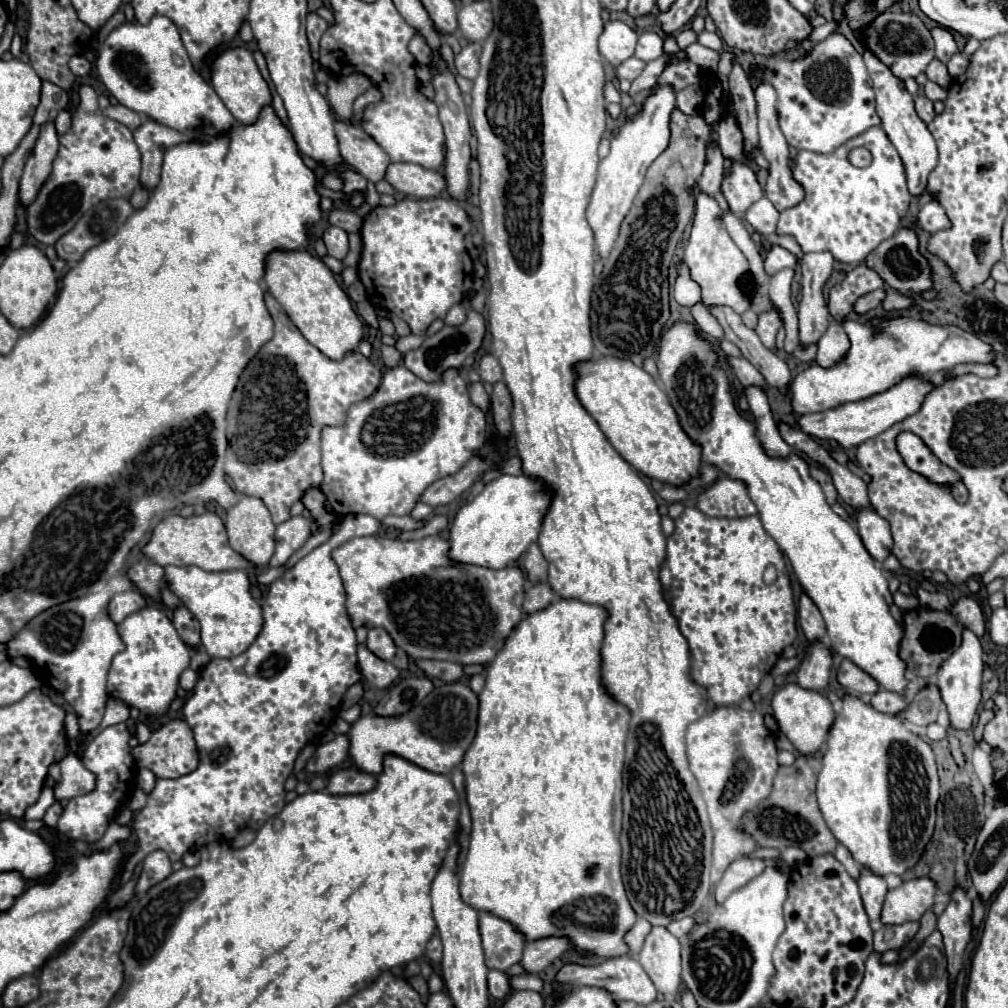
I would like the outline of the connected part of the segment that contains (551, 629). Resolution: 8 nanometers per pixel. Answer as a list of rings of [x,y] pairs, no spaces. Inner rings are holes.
[[[558,599],[558,601],[556,601],[556,603],[550,603],[550,605],[548,605],[548,607],[546,607],[546,609],[542,609],[542,611],[536,611],[536,613],[524,613],[524,609],[522,609],[522,611],[523,611],[523,618],[524,618],[524,619],[522,619],[522,621],[520,621],[520,623],[518,623],[518,627],[516,627],[516,629],[514,629],[514,631],[512,631],[512,635],[510,635],[510,637],[508,637],[508,639],[506,639],[506,643],[504,643],[504,647],[502,647],[502,649],[500,649],[500,651],[498,651],[498,655],[496,655],[496,657],[494,657],[494,661],[492,661],[492,663],[490,663],[490,665],[488,665],[488,683],[486,683],[486,685],[484,685],[484,689],[482,689],[482,693],[480,693],[480,695],[478,695],[478,701],[480,701],[480,707],[478,707],[478,729],[476,729],[476,737],[474,737],[474,741],[472,741],[472,745],[470,745],[470,747],[468,747],[468,751],[466,751],[466,753],[465,753],[465,755],[464,755],[464,759],[463,759],[463,760],[462,760],[462,763],[461,763],[461,765],[460,765],[460,768],[461,768],[461,770],[462,770],[462,771],[464,771],[464,778],[465,778],[465,793],[466,793],[466,797],[468,797],[468,806],[469,806],[469,810],[470,810],[470,815],[472,815],[472,833],[470,833],[470,838],[469,838],[469,845],[468,845],[468,850],[467,850],[467,853],[466,853],[466,861],[464,861],[464,865],[462,865],[462,871],[460,871],[460,895],[462,895],[462,899],[464,899],[464,903],[468,903],[468,905],[472,905],[472,907],[474,907],[474,909],[478,909],[478,911],[488,911],[488,913],[492,913],[492,915],[496,915],[496,917],[502,917],[502,919],[506,919],[506,921],[510,921],[510,923],[512,923],[512,925],[516,925],[516,927],[518,927],[518,931],[522,931],[522,933],[524,933],[524,937],[526,937],[526,941],[534,941],[534,939],[542,939],[542,937],[550,937],[550,935],[558,935],[558,937],[560,937],[560,935],[566,935],[566,937],[570,937],[570,941],[572,941],[572,945],[574,945],[574,947],[576,947],[576,949],[578,949],[578,951],[582,951],[582,953],[594,953],[594,955],[600,955],[600,957],[620,957],[620,955],[628,955],[628,947],[626,947],[626,945],[624,945],[624,941],[622,941],[622,937],[624,937],[624,933],[626,933],[626,931],[628,931],[628,929],[630,929],[630,927],[632,927],[632,925],[634,925],[634,921],[636,921],[636,913],[634,913],[634,911],[632,911],[632,907],[630,907],[630,903],[628,903],[628,901],[626,901],[626,891],[624,891],[624,885],[622,885],[622,877],[620,877],[620,831],[622,831],[622,767],[624,767],[624,743],[626,743],[626,735],[628,735],[628,725],[630,725],[630,717],[632,717],[632,715],[630,715],[630,711],[628,711],[628,709],[626,709],[626,707],[624,707],[624,705],[622,705],[622,703],[618,703],[618,701],[616,701],[616,699],[614,699],[614,697],[612,697],[612,695],[610,695],[610,693],[608,693],[608,689],[606,689],[606,687],[604,687],[604,685],[602,685],[602,675],[600,675],[600,671],[602,671],[602,655],[600,655],[600,647],[602,647],[602,641],[604,641],[604,621],[606,621],[606,619],[608,619],[608,611],[606,611],[606,609],[604,609],[604,607],[600,607],[600,605],[592,605],[592,603],[584,603],[584,601],[578,601],[578,599]]]

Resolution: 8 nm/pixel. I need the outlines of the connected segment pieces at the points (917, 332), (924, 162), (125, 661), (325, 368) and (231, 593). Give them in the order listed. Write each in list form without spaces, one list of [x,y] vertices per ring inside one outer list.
[[[874,317],[868,321],[868,324],[848,320],[843,324],[846,335],[850,337],[850,349],[848,353],[842,357],[842,361],[834,363],[832,367],[824,369],[816,363],[812,363],[806,371],[802,371],[800,375],[794,377],[792,381],[792,407],[798,415],[804,413],[822,413],[834,407],[840,407],[844,403],[850,401],[860,401],[860,399],[868,399],[876,393],[884,393],[890,387],[894,387],[896,383],[900,383],[906,377],[918,375],[918,377],[926,377],[930,373],[942,371],[942,369],[950,369],[958,363],[990,363],[994,359],[992,347],[984,341],[978,341],[978,337],[974,337],[972,333],[966,333],[964,329],[958,329],[956,325],[934,325],[922,319],[914,319],[914,317]]]
[[[864,51],[864,61],[868,67],[868,73],[874,81],[874,91],[876,91],[876,113],[882,119],[882,129],[886,131],[888,139],[896,147],[904,169],[906,169],[906,181],[908,181],[908,191],[914,197],[920,197],[926,191],[928,185],[928,175],[934,171],[938,165],[938,149],[934,143],[934,137],[930,135],[926,123],[914,113],[914,97],[904,89],[904,83],[898,81],[886,65],[882,65],[876,57],[870,57],[870,53]]]
[[[146,607],[132,613],[118,625],[118,633],[126,645],[122,653],[112,659],[108,675],[108,695],[136,707],[148,717],[162,717],[176,699],[176,689],[182,671],[190,663],[190,649],[178,637],[172,621],[156,607]]]
[[[266,293],[266,307],[268,307],[268,311],[270,311],[270,315],[272,315],[272,319],[274,319],[274,337],[256,353],[256,357],[254,357],[254,359],[250,361],[250,365],[244,369],[244,373],[242,373],[242,377],[240,377],[240,381],[238,381],[238,387],[236,387],[236,391],[234,391],[234,397],[232,397],[232,403],[230,403],[230,417],[234,419],[234,427],[232,427],[230,433],[228,433],[228,445],[230,445],[230,449],[228,449],[226,473],[232,477],[236,491],[240,491],[240,493],[244,493],[244,495],[260,497],[260,499],[266,503],[266,507],[270,509],[272,521],[274,521],[276,525],[280,525],[280,523],[284,523],[284,521],[290,519],[290,507],[292,507],[292,503],[300,501],[302,495],[304,495],[310,487],[318,487],[318,485],[322,483],[322,465],[320,465],[320,437],[322,437],[322,429],[324,429],[324,427],[330,427],[330,425],[332,425],[332,427],[342,427],[344,421],[346,421],[346,413],[348,413],[350,405],[360,403],[360,401],[368,399],[370,395],[374,395],[374,391],[376,391],[378,385],[380,385],[382,373],[380,373],[378,367],[374,367],[374,365],[372,365],[366,357],[362,357],[359,352],[348,353],[340,363],[324,357],[314,345],[310,345],[310,343],[304,339],[304,335],[296,329],[296,325],[290,321],[290,317],[284,313],[284,309],[280,307],[280,303],[278,303],[270,293]]]
[[[168,565],[164,579],[190,609],[190,613],[200,621],[202,647],[210,657],[236,657],[238,653],[244,653],[262,631],[262,609],[250,595],[250,581],[244,571],[208,573],[200,567]]]

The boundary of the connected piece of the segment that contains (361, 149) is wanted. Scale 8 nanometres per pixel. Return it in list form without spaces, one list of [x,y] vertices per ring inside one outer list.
[[[336,121],[334,127],[342,159],[356,167],[368,181],[382,181],[386,177],[388,165],[392,163],[388,153],[358,123]]]

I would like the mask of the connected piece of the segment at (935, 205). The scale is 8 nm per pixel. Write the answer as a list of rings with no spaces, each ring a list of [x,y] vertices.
[[[930,201],[918,213],[918,227],[922,227],[924,231],[930,231],[930,233],[936,233],[936,231],[950,229],[952,223],[950,223],[946,211],[942,209],[942,205],[938,201]]]

